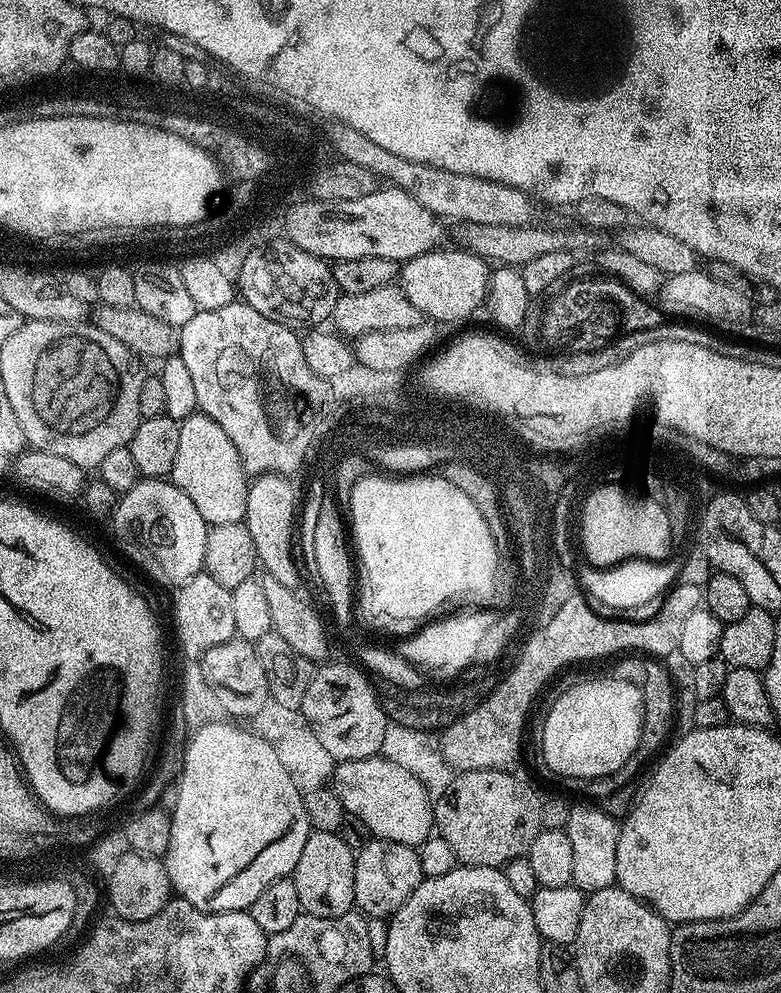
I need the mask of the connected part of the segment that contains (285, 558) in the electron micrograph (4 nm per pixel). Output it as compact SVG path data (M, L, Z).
M256 476L248 486L248 501L243 522L254 538L254 550L259 567L267 576L282 582L282 586L299 589L300 568L296 565L296 556L292 553L292 531L298 527L298 520L291 516L292 489L284 479Z

